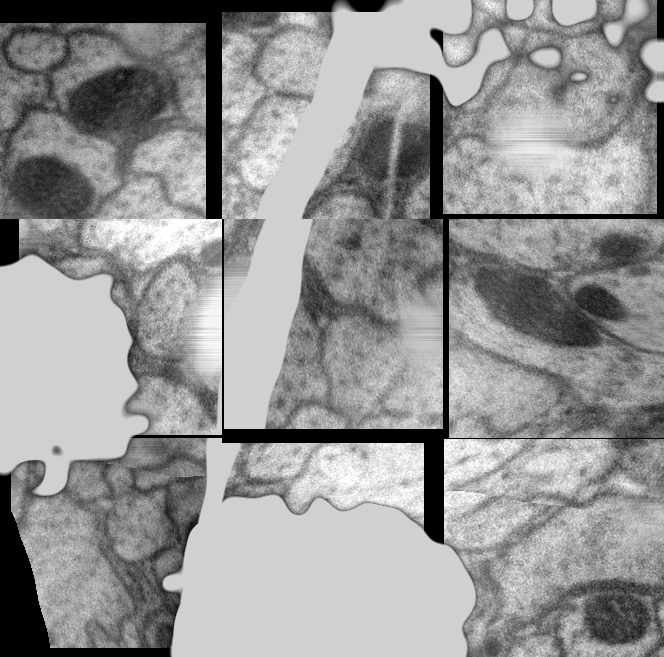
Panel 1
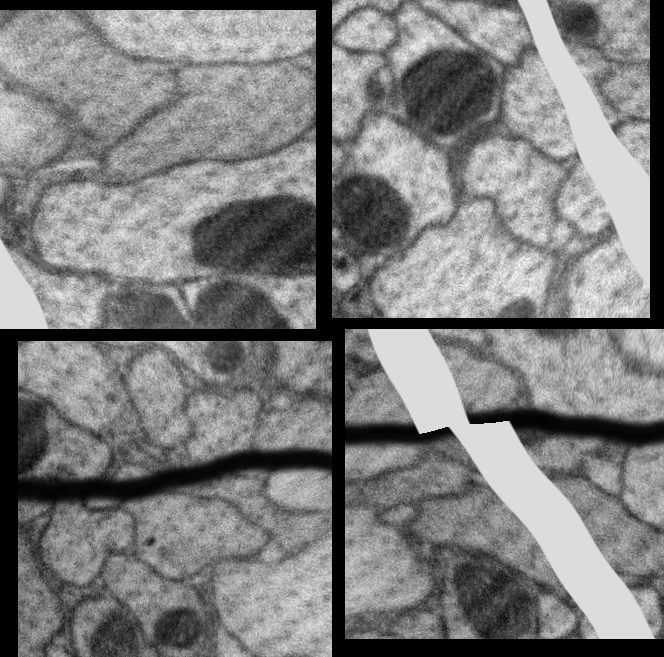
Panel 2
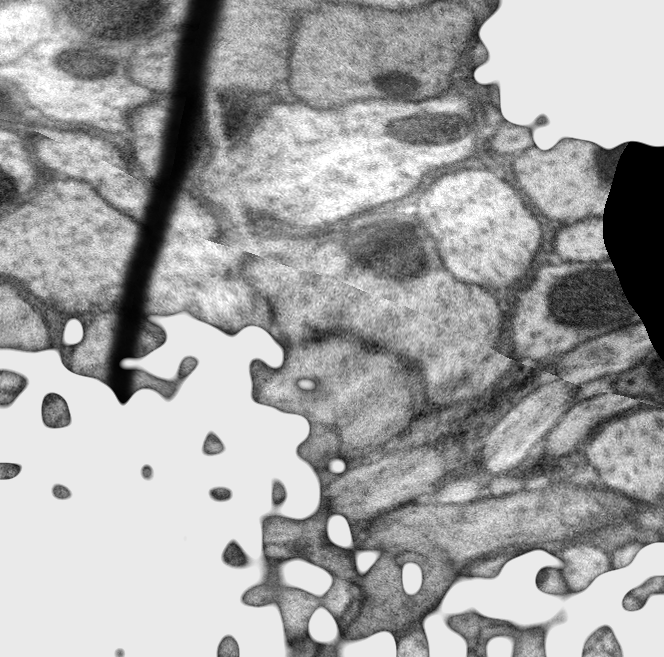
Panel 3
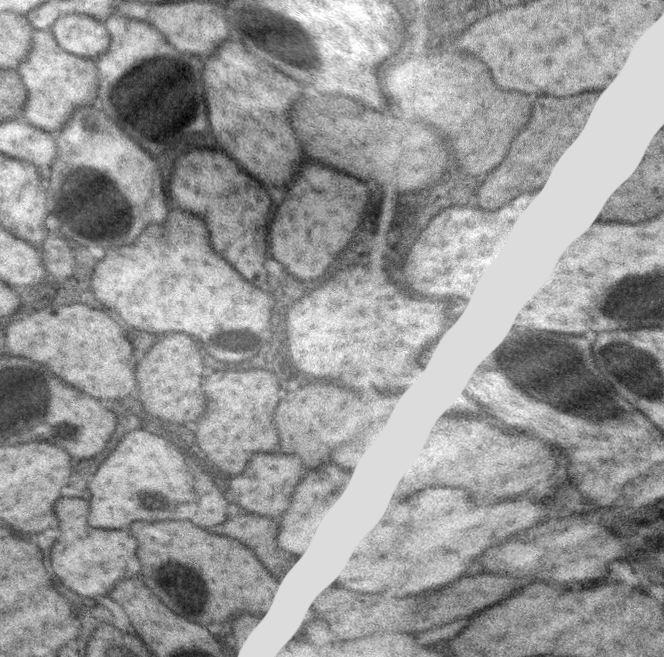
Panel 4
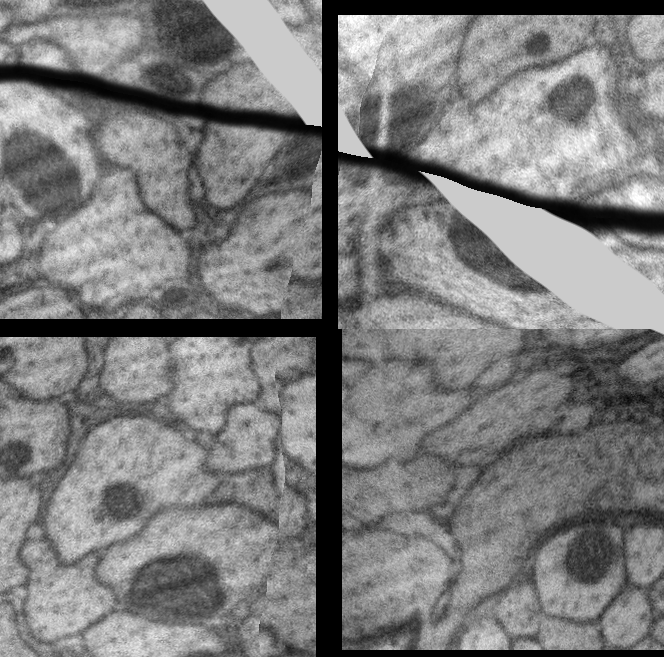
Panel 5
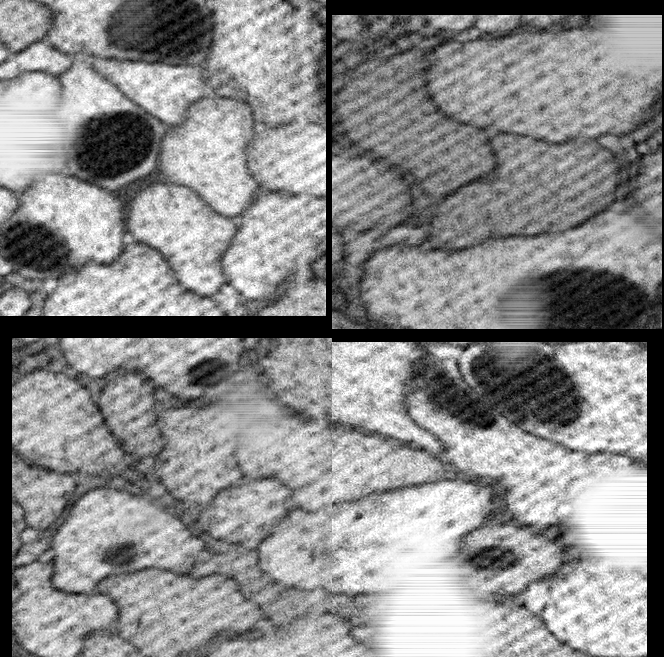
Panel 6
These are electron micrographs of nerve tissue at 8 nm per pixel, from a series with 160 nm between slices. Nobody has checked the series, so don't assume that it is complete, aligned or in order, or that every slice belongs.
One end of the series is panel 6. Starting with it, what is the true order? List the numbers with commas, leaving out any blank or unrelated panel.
6, 2, 4, 1, 5, 3

